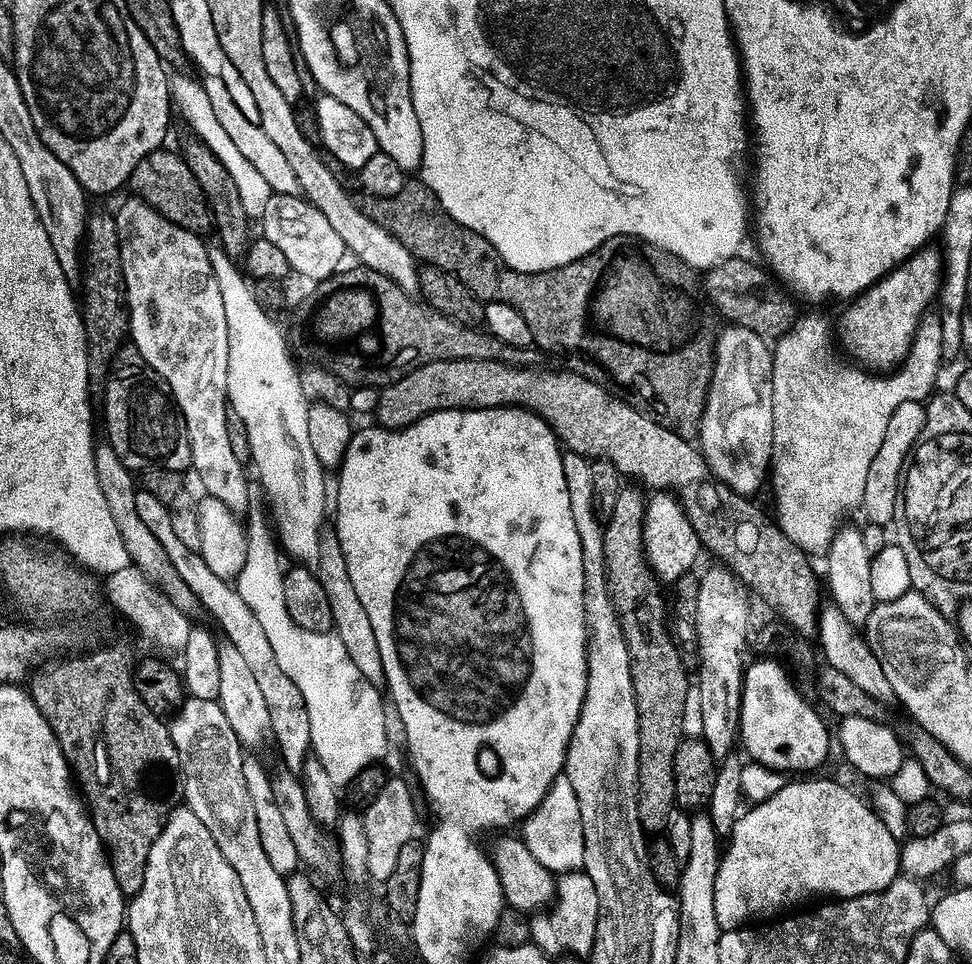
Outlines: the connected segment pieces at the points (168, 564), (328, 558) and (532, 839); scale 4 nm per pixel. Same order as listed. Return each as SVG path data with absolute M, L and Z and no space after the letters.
M103 443L95 445L98 482L106 494L112 513L116 515L116 521L128 547L128 553L132 556L133 565L148 580L152 581L156 588L171 599L174 606L178 606L178 609L184 613L194 613L195 608L198 608L195 594L190 590L190 586L186 586L186 582L180 576L180 571L176 569L170 554L162 546L162 542L158 542L158 538L154 538L154 530L150 530L150 526L143 521L139 514L138 502L136 501L138 491L137 477L124 465L122 458L118 458L118 454L113 450L111 443Z
M333 542L332 545L325 547L320 560L320 567L324 572L323 582L326 594L330 598L330 606L333 608L332 622L337 635L342 638L350 658L358 670L369 682L377 686L385 683L385 673L382 660L382 654L378 648L378 638L374 632L374 626L370 622L370 614L362 606L358 598L358 590L352 585L351 574L348 573L348 558L344 554L344 549L339 543Z
M562 774L538 809L523 823L522 839L532 856L556 876L581 871L585 862L585 828L581 822L581 806L570 778Z

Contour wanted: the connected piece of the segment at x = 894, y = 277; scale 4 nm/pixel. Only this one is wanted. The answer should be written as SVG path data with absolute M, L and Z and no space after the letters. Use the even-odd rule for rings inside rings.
M936 246L921 248L863 296L851 301L840 320L840 340L856 359L853 361L868 370L892 370L903 365L916 342L924 316L937 303L944 276L944 252Z

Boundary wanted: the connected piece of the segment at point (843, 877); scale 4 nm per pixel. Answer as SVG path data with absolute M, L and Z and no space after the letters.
M800 778L797 784L792 782L785 783L780 792L774 794L769 800L757 803L755 806L749 807L748 813L745 811L736 822L736 826L731 834L728 850L723 853L720 862L720 874L718 877L718 926L721 933L739 932L753 923L764 922L767 916L779 917L783 908L788 908L791 904L800 904L807 896L812 896L817 892L820 896L828 896L824 898L835 898L837 901L853 900L859 896L869 896L875 892L884 892L890 887L901 875L900 853L902 851L901 841L896 840L886 826L883 825L882 818L876 813L873 805L863 800L860 796L855 796L848 788L843 788L840 784L835 784L832 780L812 780L816 778Z

